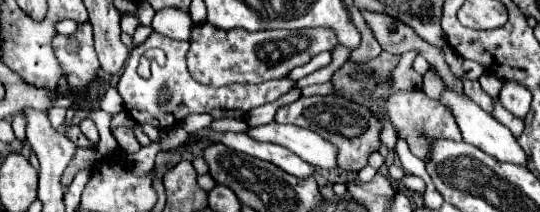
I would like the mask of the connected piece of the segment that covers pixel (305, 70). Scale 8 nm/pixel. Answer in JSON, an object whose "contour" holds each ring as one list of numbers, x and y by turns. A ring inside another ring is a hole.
{"contour":[[321,52,321,54,317,54,311,62,307,62,305,66,295,68,295,70,289,74,289,78,293,78,293,80,297,82,299,78,303,78,303,76,307,76,307,74,311,74,311,72,319,70,319,68,329,66,329,64,331,64,331,60,333,60,333,52]]}

